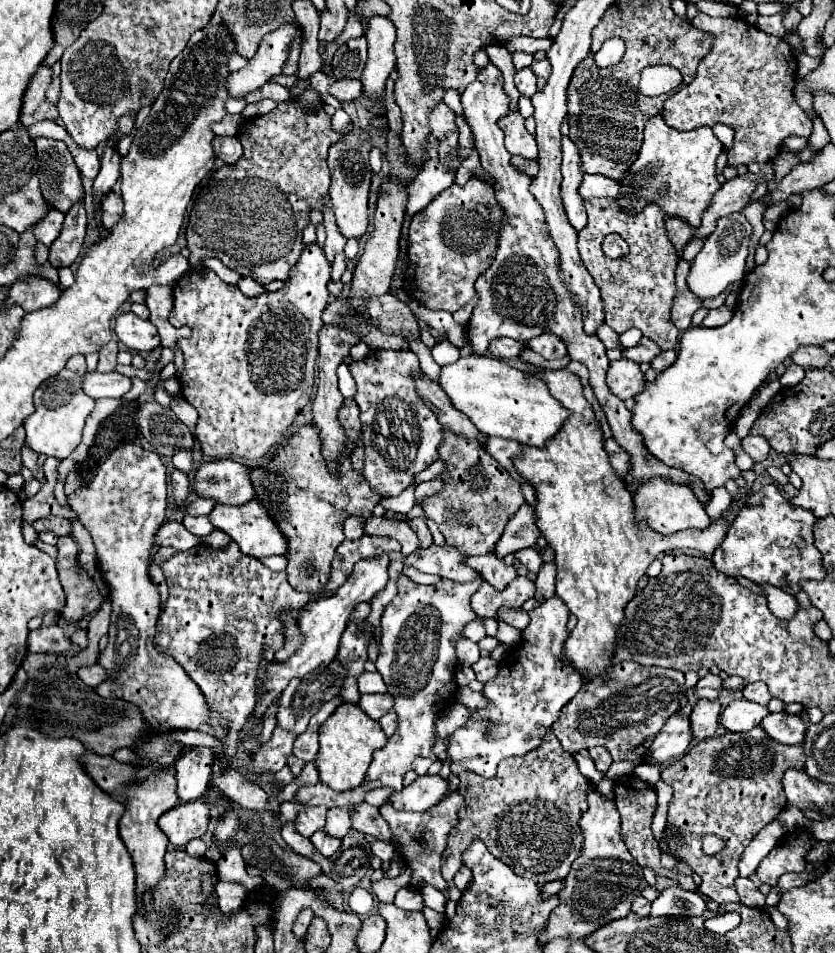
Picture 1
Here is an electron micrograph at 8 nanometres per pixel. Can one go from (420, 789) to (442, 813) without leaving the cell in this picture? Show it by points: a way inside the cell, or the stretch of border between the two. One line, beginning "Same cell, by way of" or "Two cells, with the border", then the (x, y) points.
Two cells, with the border (387, 802), (390, 802), (390, 805), (394, 809), (399, 809), (400, 811), (426, 812), (429, 811), (431, 808), (434, 808), (443, 799)

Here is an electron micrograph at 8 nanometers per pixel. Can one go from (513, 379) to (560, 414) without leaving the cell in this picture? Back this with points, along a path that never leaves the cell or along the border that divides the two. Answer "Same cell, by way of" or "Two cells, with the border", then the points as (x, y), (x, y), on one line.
Same cell, by way of (533, 414)

